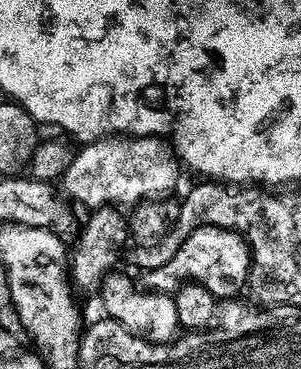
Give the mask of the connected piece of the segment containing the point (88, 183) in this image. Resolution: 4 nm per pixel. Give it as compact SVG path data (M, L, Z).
M105 136L83 145L73 155L70 166L64 171L62 185L70 199L85 204L88 210L104 205L133 206L171 193L180 172L182 168L175 151L161 137Z

